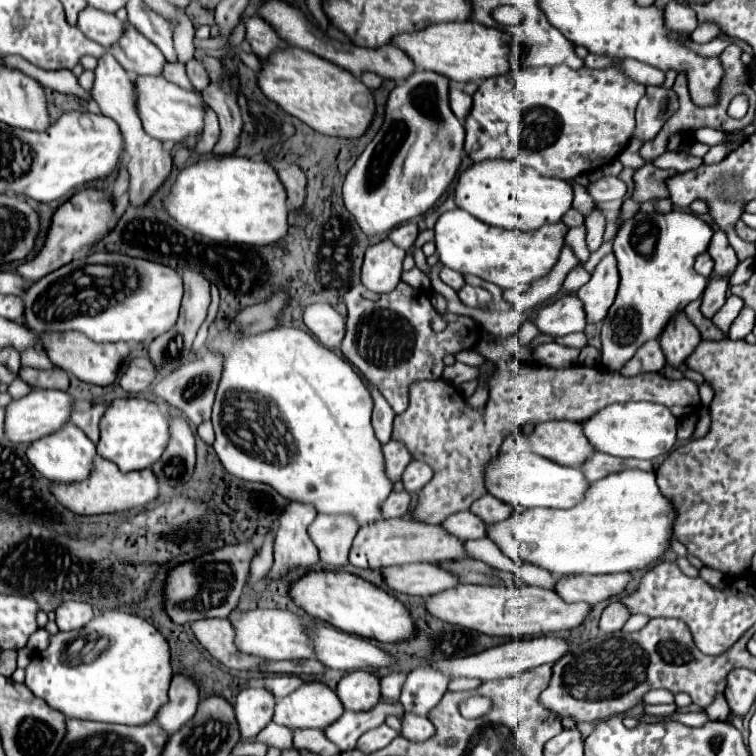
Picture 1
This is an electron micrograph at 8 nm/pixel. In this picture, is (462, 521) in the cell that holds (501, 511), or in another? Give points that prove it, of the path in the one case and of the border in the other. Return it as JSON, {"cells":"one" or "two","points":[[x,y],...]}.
{"cells":"two","points":[[471,509],[477,516],[479,516],[479,518],[481,518],[481,520],[484,520],[485,524],[488,524],[488,526]]}

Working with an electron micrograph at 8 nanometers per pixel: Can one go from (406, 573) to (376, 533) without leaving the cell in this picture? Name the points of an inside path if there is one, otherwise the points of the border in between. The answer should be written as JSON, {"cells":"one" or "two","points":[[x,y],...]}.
{"cells":"two","points":[[381,570],[389,566],[410,563],[431,563],[440,565]]}

